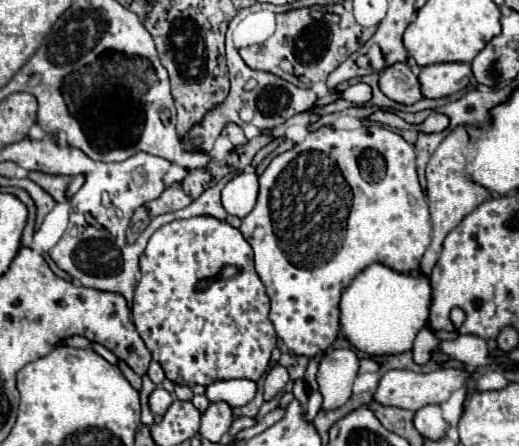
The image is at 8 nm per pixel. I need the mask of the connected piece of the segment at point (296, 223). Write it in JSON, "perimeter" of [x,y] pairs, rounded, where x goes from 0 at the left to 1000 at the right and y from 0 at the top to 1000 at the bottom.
{"perimeter":[[[618,285],[611,294],[599,294],[592,303],[592,312],[576,325],[568,325],[561,339],[534,348],[522,370],[511,379],[511,388],[499,397],[499,442],[495,442],[495,460],[491,469],[468,491],[464,504],[464,522],[468,531],[480,540],[480,549],[487,554],[491,567],[491,603],[499,626],[507,630],[514,661],[522,670],[522,702],[518,715],[530,729],[534,751],[545,760],[545,769],[568,791],[568,796],[592,796],[592,800],[607,800],[622,787],[630,787],[634,778],[642,778],[642,769],[653,756],[653,666],[661,657],[661,648],[676,635],[676,626],[711,590],[738,590],[750,594],[753,603],[769,608],[769,612],[800,612],[807,603],[811,576],[819,567],[819,558],[830,545],[830,487],[827,487],[827,469],[823,469],[823,442],[807,415],[803,401],[803,383],[800,383],[800,330],[788,325],[769,298],[750,294],[742,285],[692,285],[680,294],[657,294],[657,289],[638,289],[638,285]]]}

